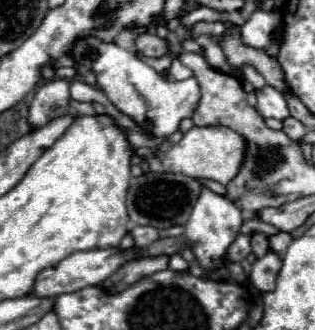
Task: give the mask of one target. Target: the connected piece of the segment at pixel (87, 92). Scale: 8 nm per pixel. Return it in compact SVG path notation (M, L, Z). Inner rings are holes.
M74 80L74 82L70 84L70 94L72 94L74 100L80 100L80 102L100 102L102 106L108 106L108 104L110 104L108 98L106 98L100 90L88 86L88 84L82 82L82 80Z

